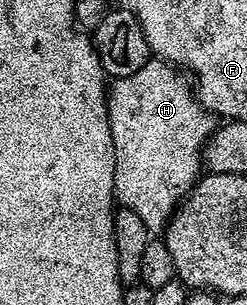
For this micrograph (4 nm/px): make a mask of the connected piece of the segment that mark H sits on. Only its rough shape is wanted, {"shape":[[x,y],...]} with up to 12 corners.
{"shape":[[171,63],[108,92],[115,202],[163,232],[214,130]]}

